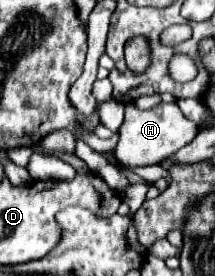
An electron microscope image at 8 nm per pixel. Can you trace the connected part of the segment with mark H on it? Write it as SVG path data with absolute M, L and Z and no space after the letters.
M133 104L125 106L125 120L119 128L119 142L115 146L115 158L123 168L137 168L137 166L151 166L159 164L161 160L173 156L179 148L187 146L199 132L199 126L187 120L177 104L165 104L151 110L135 110Z

